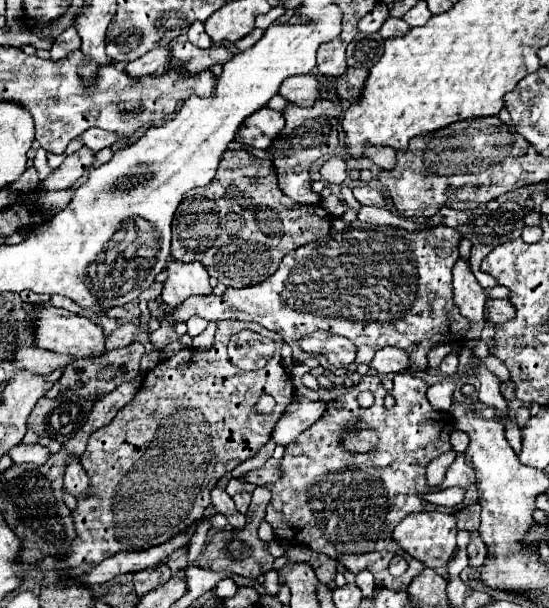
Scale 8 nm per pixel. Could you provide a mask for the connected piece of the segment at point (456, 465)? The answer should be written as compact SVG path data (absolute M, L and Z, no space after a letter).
M458 454L456 460L452 462L452 466L448 468L446 480L442 482L442 486L432 488L432 492L434 492L434 490L444 490L444 488L450 488L450 486L462 486L462 488L466 490L466 498L464 498L462 504L458 504L458 506L454 506L454 508L448 508L448 512L456 514L458 510L462 510L462 508L466 508L466 506L478 502L478 492L476 492L476 472L474 472L470 466L466 466L462 454Z

